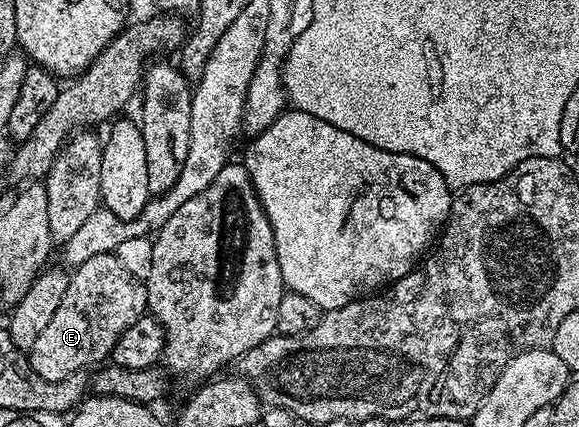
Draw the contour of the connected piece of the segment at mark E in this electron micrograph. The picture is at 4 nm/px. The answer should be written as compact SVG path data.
M117 252L92 255L92 259L80 263L70 273L68 291L64 291L64 300L61 301L60 308L53 313L48 327L40 331L40 339L36 339L36 343L32 343L28 350L32 371L45 381L59 381L73 373L89 370L89 365L97 366L105 362L113 354L116 339L120 339L120 335L124 335L124 331L135 325L146 312L146 283L136 279L132 271L124 268Z

